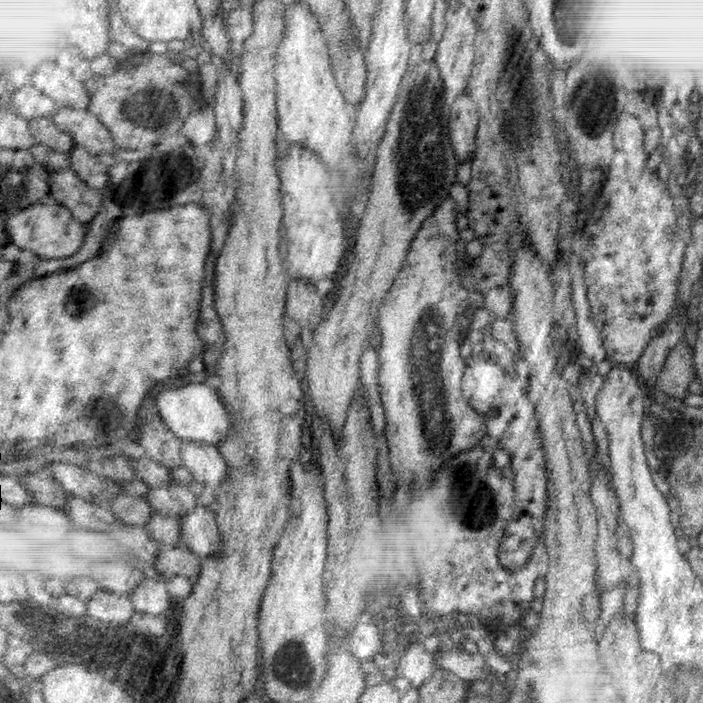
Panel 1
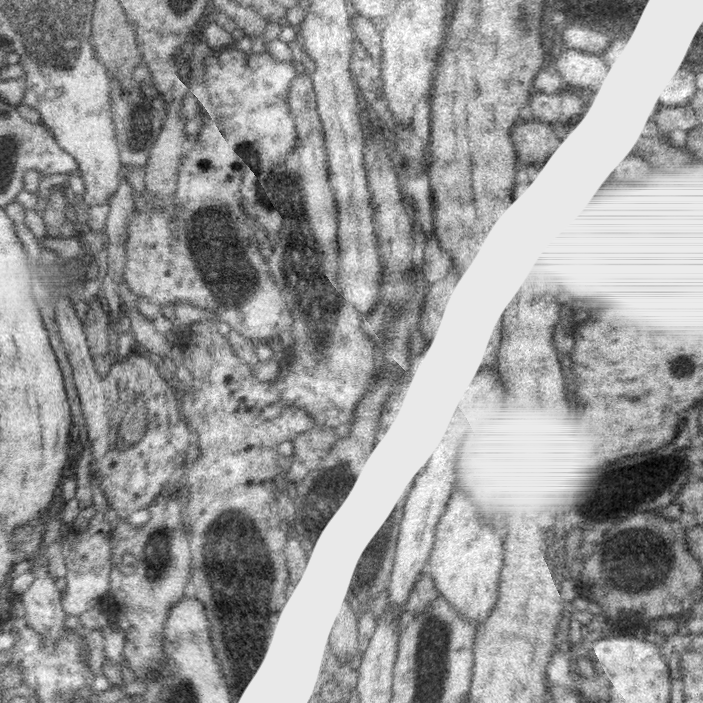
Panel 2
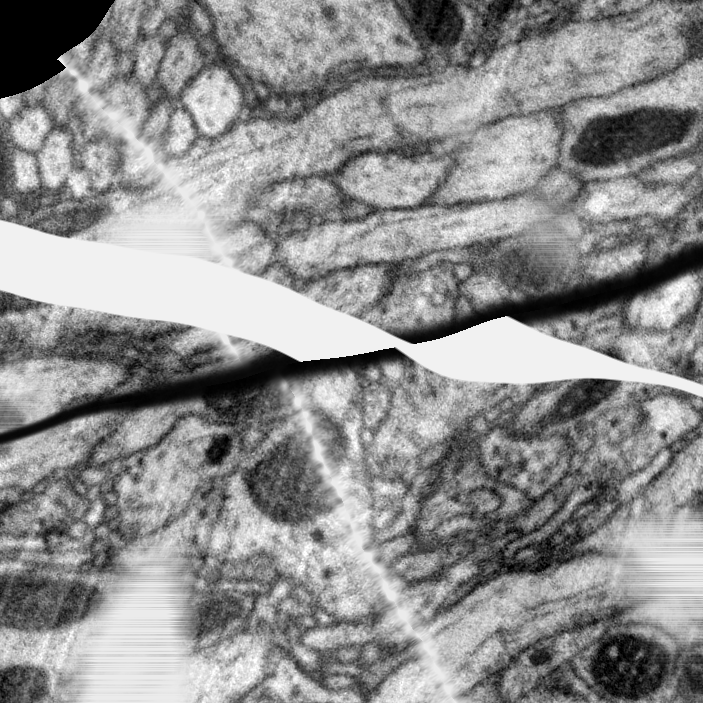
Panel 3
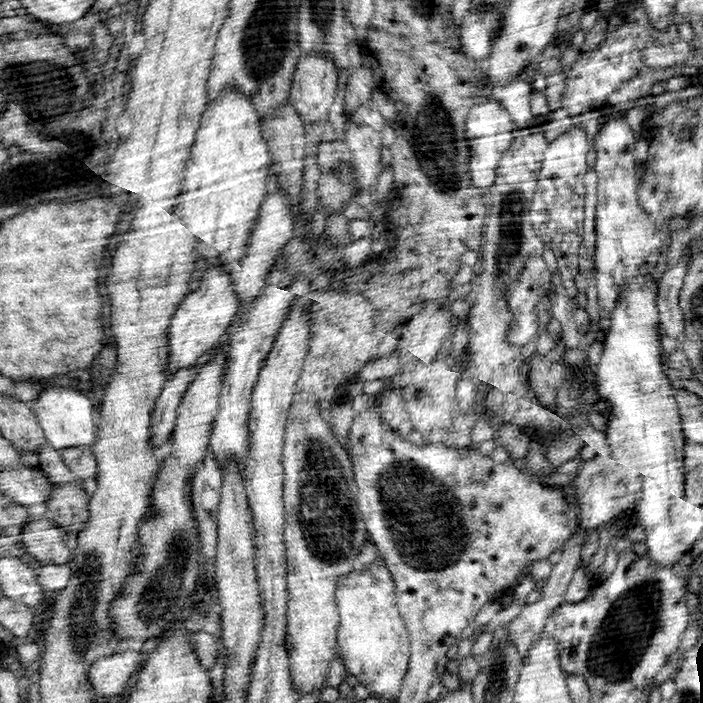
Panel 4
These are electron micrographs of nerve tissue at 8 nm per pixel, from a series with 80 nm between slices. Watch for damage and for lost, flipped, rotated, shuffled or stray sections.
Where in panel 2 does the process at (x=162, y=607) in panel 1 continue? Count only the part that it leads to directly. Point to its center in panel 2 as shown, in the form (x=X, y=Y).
(x=583, y=71)

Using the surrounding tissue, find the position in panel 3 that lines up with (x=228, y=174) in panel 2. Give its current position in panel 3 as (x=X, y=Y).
(x=222, y=496)

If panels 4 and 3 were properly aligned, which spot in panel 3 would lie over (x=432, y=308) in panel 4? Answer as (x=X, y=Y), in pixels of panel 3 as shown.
(x=445, y=407)

